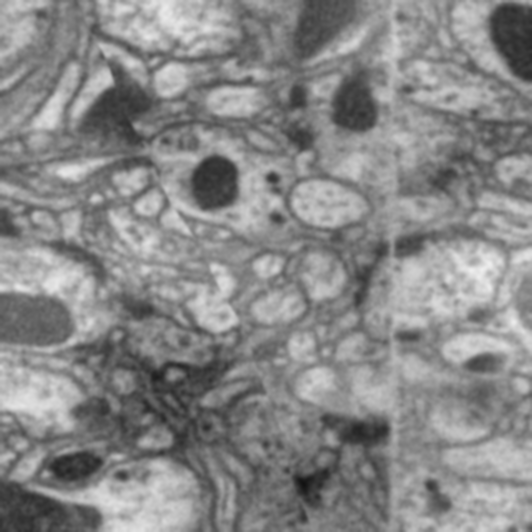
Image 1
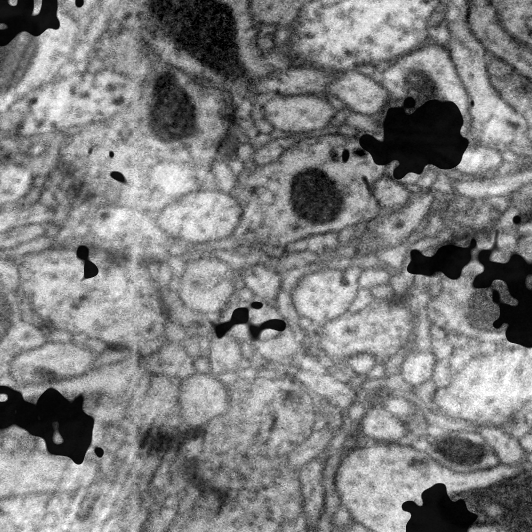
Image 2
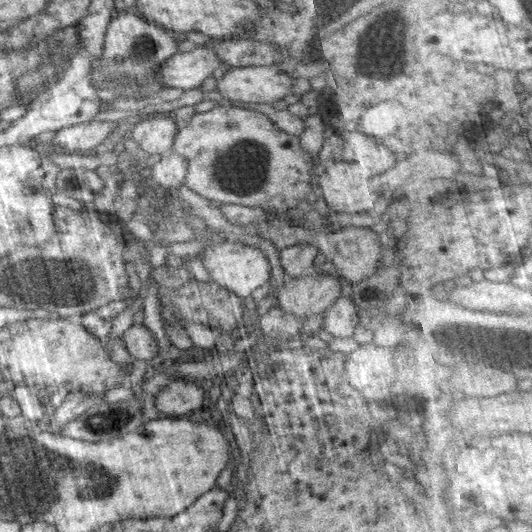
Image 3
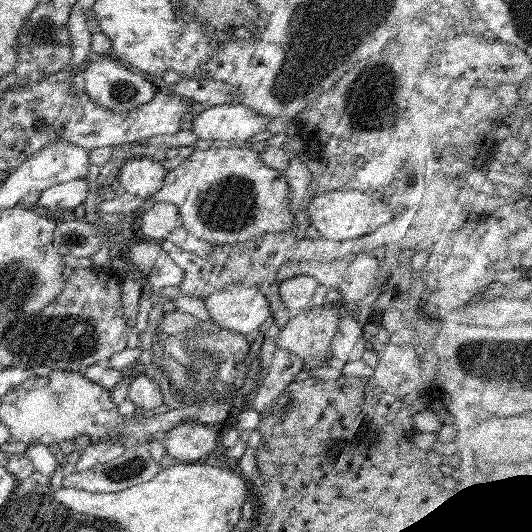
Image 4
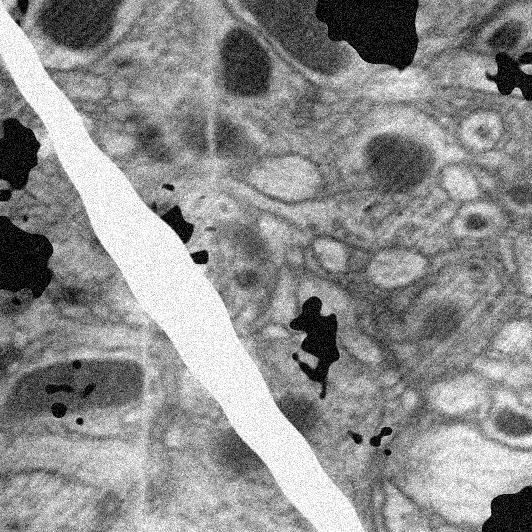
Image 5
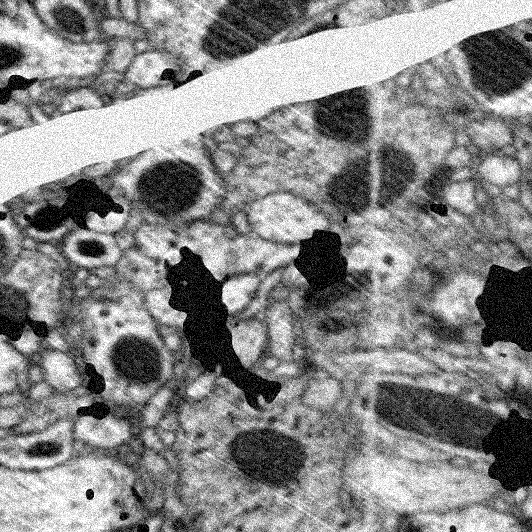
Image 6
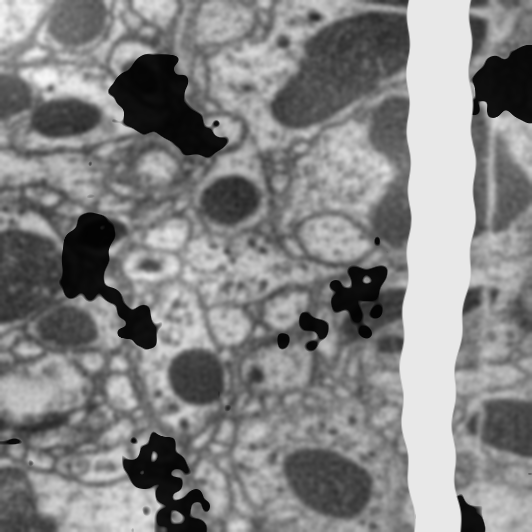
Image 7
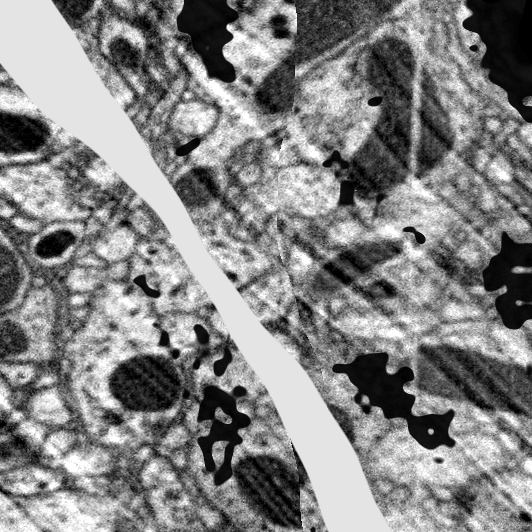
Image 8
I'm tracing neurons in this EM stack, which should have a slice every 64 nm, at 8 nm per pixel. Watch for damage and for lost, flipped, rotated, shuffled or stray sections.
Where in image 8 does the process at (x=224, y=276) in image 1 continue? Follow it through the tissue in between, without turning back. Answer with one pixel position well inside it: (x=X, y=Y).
(x=187, y=334)

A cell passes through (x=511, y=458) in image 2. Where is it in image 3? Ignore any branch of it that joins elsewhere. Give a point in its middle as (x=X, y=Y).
(x=76, y=404)

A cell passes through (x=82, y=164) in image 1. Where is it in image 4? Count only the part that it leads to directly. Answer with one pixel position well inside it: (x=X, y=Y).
(x=71, y=194)

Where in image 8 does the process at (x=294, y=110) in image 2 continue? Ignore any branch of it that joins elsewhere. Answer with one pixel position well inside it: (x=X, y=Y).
(x=195, y=119)

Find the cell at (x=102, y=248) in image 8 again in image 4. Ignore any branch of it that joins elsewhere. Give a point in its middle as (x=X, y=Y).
(x=157, y=225)

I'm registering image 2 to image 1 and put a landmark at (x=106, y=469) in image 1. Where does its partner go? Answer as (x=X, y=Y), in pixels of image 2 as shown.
(x=430, y=457)

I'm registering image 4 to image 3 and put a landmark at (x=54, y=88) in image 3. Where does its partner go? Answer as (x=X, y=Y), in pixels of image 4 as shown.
(x=40, y=146)

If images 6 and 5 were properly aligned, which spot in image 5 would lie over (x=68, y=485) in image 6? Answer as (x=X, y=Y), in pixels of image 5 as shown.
(x=480, y=462)

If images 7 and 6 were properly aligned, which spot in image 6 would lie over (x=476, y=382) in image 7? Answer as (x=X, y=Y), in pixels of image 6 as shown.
(x=369, y=363)

